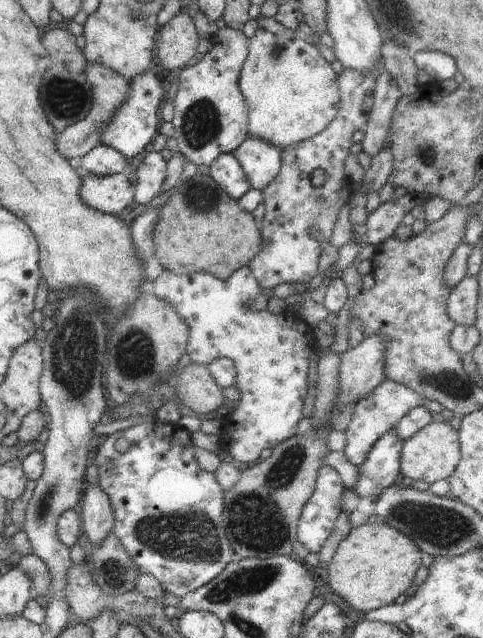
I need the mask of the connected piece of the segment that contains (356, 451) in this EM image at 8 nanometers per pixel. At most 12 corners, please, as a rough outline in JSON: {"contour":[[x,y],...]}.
{"contour":[[390,378],[355,404],[344,452],[364,464],[372,445],[420,404]]}

